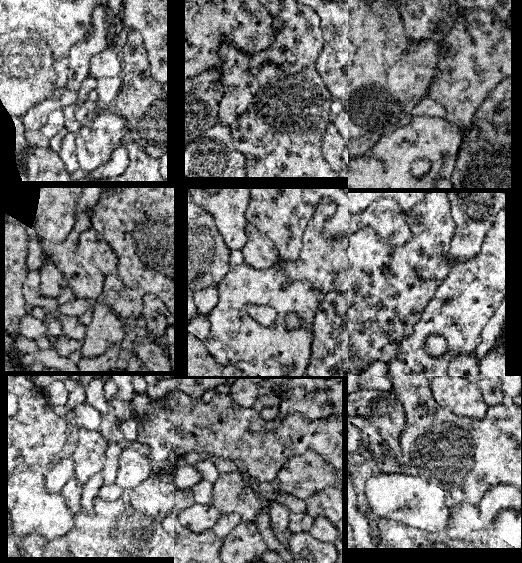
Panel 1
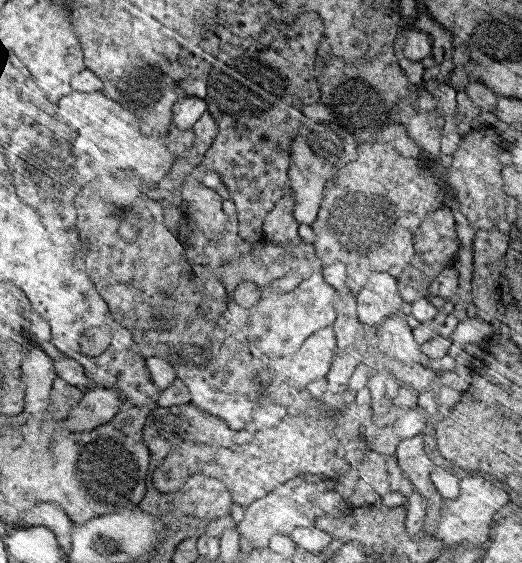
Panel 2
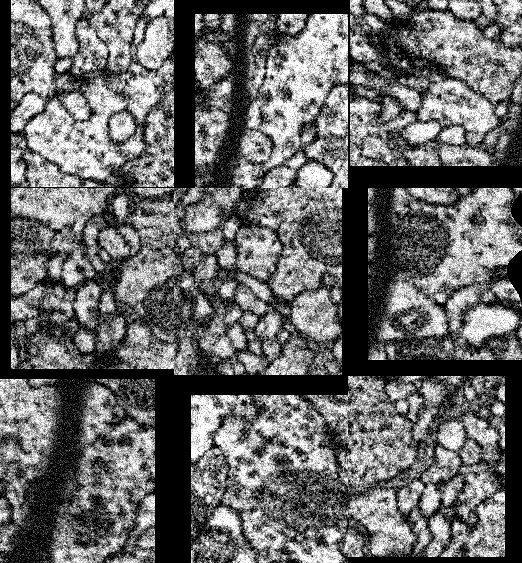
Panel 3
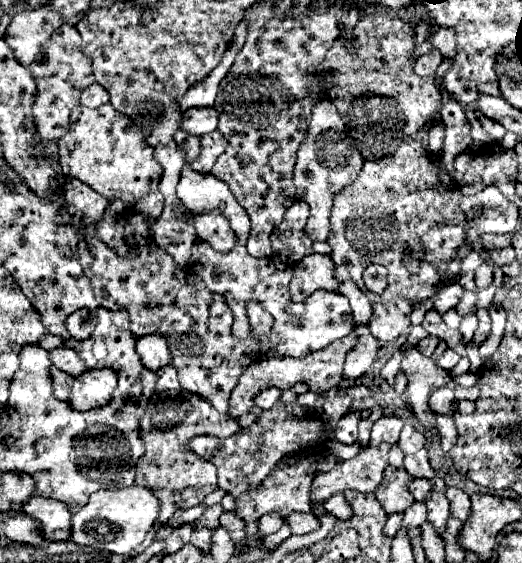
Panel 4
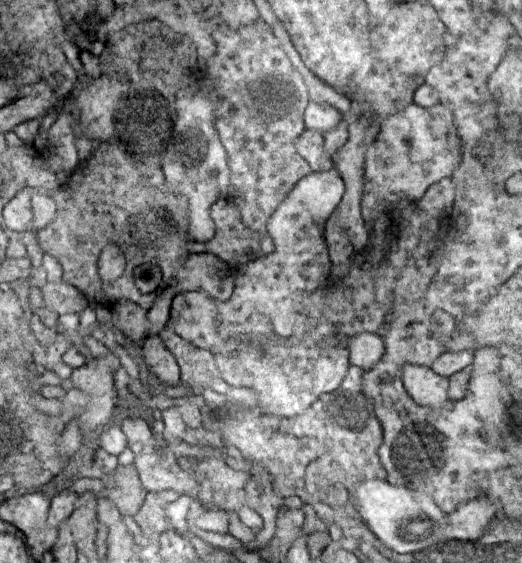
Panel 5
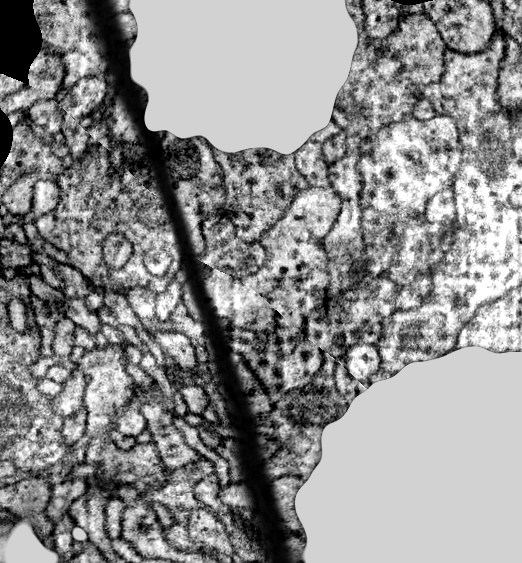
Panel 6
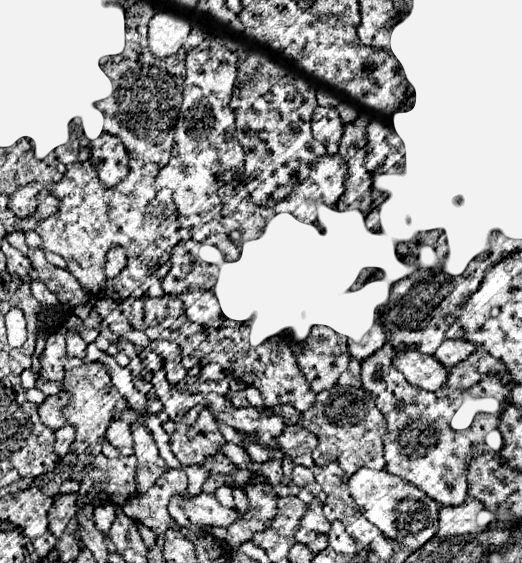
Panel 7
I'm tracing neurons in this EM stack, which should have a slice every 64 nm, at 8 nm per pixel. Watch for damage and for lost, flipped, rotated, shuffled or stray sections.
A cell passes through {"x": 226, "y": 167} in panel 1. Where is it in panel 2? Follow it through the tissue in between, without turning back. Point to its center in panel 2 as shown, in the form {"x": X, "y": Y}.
{"x": 322, "y": 149}

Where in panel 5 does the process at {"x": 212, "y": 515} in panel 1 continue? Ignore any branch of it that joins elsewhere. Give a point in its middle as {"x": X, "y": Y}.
{"x": 216, "y": 521}

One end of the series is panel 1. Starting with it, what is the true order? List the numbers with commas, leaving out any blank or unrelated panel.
1, 2, 3, 4, 5, 6, 7

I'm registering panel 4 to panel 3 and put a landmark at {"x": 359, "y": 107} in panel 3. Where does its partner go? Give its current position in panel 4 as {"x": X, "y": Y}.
{"x": 360, "y": 500}

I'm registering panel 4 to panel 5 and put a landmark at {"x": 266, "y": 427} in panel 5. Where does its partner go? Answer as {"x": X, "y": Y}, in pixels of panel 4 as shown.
{"x": 255, "y": 427}

